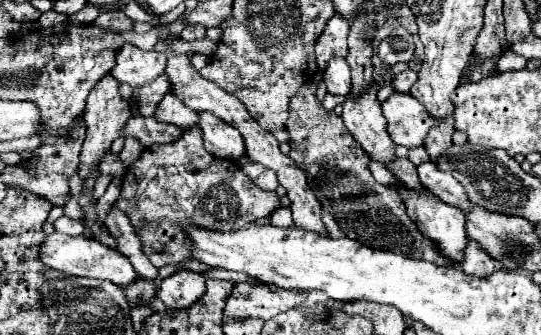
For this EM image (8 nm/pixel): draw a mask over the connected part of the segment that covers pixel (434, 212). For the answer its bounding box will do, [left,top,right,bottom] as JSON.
[398,187,468,265]

